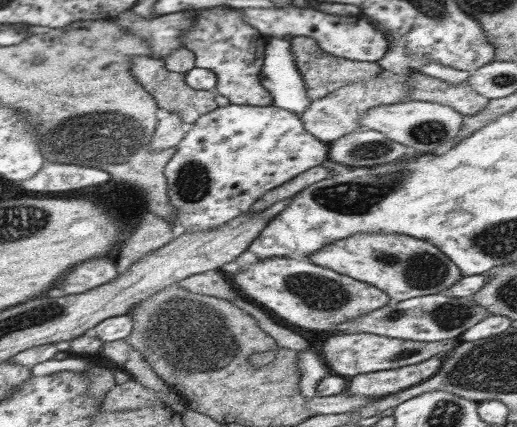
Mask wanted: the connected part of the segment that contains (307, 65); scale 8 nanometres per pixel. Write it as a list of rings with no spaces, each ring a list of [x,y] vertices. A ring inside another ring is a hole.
[[[295,37],[292,42],[292,54],[294,54],[295,62],[298,64],[299,73],[306,82],[306,90],[311,101],[330,95],[331,92],[338,91],[346,85],[354,83],[363,83],[364,80],[371,80],[379,76],[381,69],[376,62],[360,62],[338,58],[319,49],[318,42],[307,37]]]

